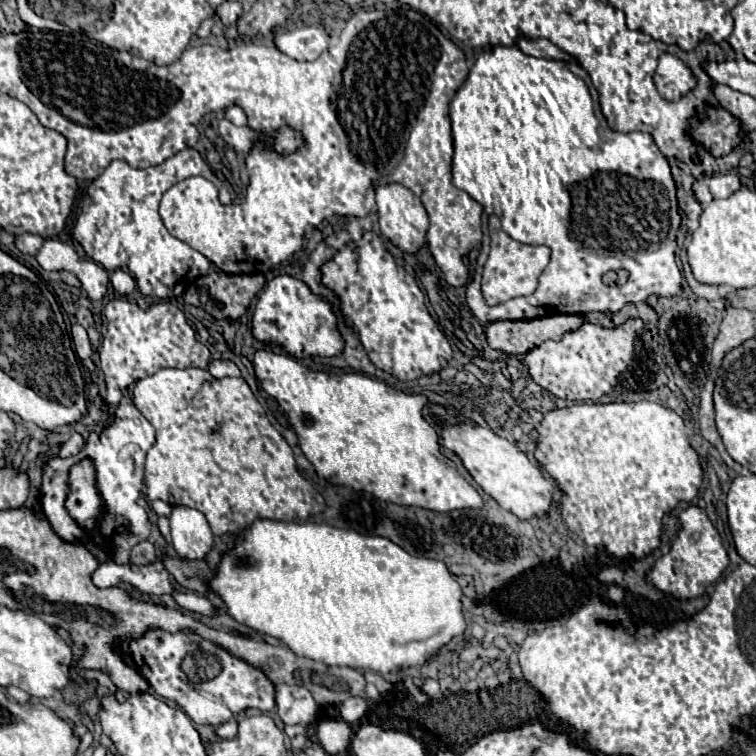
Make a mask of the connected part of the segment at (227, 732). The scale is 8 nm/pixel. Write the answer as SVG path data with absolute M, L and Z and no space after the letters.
M231 720L227 724L221 724L216 728L215 734L221 739L233 739L237 734L237 722Z

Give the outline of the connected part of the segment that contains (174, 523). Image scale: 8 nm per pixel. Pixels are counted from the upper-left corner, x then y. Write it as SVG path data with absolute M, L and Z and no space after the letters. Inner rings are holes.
M175 506L169 516L173 548L183 560L205 560L213 546L213 534L199 510L187 506Z

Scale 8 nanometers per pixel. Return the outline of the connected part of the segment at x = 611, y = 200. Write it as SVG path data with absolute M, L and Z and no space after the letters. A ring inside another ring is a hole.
M493 46L493 48L485 50L477 58L473 68L469 70L467 80L463 82L463 86L457 90L457 94L451 100L449 116L451 116L451 124L453 124L453 146L455 146L453 184L459 190L465 190L473 200L483 204L484 212L486 213L483 213L481 217L483 239L481 251L476 261L475 274L473 274L471 282L467 284L469 308L471 308L471 312L475 312L475 316L481 322L533 320L533 318L543 318L543 316L553 316L553 314L587 314L587 312L611 312L611 314L615 314L629 302L633 302L633 304L645 302L651 294L657 294L661 298L671 298L671 296L679 296L681 294L681 290L683 290L683 284L681 284L683 276L681 276L681 270L677 268L677 262L675 262L677 230L681 226L681 216L679 216L679 206L677 206L677 186L675 186L669 162L659 152L659 148L655 146L653 138L649 134L645 134L645 132L633 132L633 134L623 134L621 138L615 138L615 140L603 140L601 134L599 134L599 120L595 118L595 110L593 110L593 100L591 100L589 88L587 88L587 84L579 76L575 76L567 68L567 62L525 56L515 46ZM489 215L497 216L501 220L503 230L511 238L517 238L517 242L523 242L523 244L545 244L545 246L551 248L551 262L543 270L543 274L539 278L537 290L531 296L525 296L525 298L519 296L519 298L507 300L507 302L497 304L497 306L489 306L485 302L483 294L481 294L483 267L490 252ZM611 268L625 268L629 272L629 280L625 282L625 286L611 288L611 286L601 282L601 276L605 272L609 272Z

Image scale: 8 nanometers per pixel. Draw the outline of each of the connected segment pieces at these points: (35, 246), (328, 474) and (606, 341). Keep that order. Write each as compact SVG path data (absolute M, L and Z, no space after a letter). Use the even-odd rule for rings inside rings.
M21 234L15 238L15 246L23 252L23 254L37 254L37 250L41 248L43 238L37 234Z
M271 350L255 352L253 370L263 390L269 396L273 396L289 416L289 422L299 438L303 454L315 466L321 478L375 494L377 498L399 506L419 506L435 512L483 508L481 494L459 474L457 464L447 456L443 456L439 434L423 418L423 408L429 404L427 396L405 394L381 380L373 380L361 373L353 372L337 376L327 372L313 372L295 358L287 354L275 354ZM305 414L313 420L311 426L305 426L303 422Z
M627 320L615 330L601 328L597 324L585 322L579 330L569 332L559 342L543 342L525 356L529 376L533 382L549 390L551 394L565 400L597 400L607 394L615 384L619 374L633 360L635 336L643 330L641 320Z

